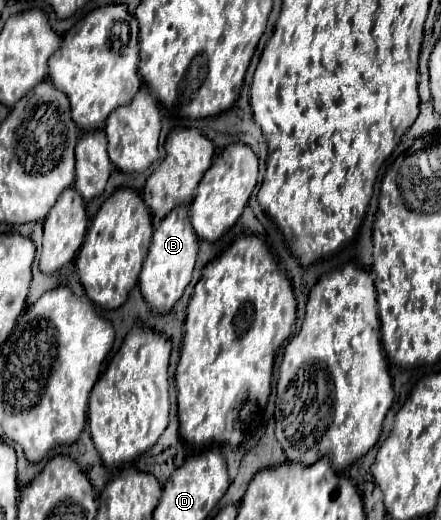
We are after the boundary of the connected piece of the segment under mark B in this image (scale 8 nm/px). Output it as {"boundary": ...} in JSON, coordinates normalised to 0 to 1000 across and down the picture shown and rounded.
{"boundary":[[[401,394],[379,417],[370,417],[356,429],[356,437],[347,444],[347,463],[342,463],[338,487],[329,494],[329,506],[324,506],[324,517],[315,529],[320,563],[347,598],[374,602],[410,575],[420,552],[433,540],[442,498],[447,498],[447,452],[433,437],[429,398]]]}

